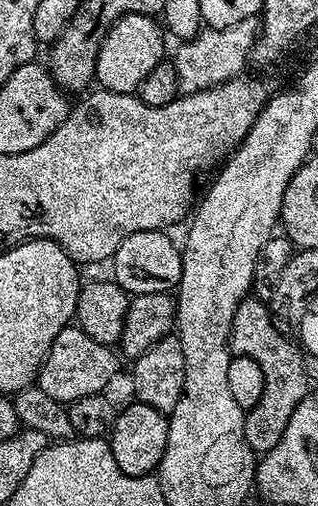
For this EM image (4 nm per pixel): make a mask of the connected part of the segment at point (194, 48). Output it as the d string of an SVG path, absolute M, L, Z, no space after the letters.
M256 17L239 20L239 24L222 30L202 29L194 38L182 41L177 55L171 58L177 73L177 88L181 94L194 94L212 86L223 84L229 78L236 78L250 61L253 45L261 32L261 23Z

